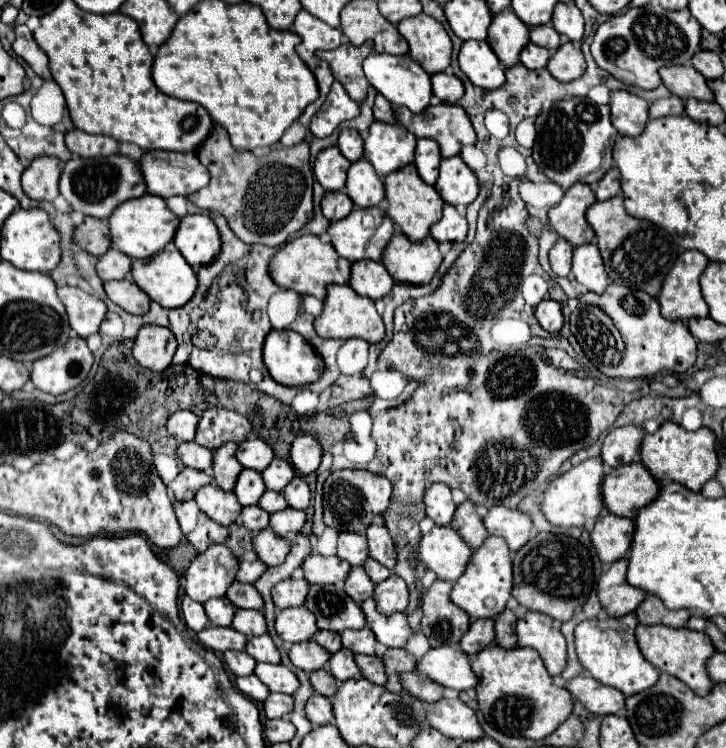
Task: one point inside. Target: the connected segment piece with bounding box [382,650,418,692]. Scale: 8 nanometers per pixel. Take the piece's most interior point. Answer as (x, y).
(396, 661)

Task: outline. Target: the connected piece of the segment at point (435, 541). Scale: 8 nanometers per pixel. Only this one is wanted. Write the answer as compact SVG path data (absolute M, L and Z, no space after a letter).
M434 526L430 534L424 534L420 540L420 560L424 566L440 580L456 582L468 566L472 548L452 530L450 526Z

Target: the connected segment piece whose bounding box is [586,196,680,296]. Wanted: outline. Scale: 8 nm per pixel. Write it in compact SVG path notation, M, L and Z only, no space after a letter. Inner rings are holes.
M614 196L610 200L596 202L594 206L588 208L586 220L596 232L596 244L600 248L602 258L604 258L604 266L606 266L606 272L610 276L610 282L628 286L630 290L648 292L650 296L658 296L664 276L668 274L668 270L672 268L672 262L680 254L680 248L672 242L672 238L662 228L658 228L646 220L632 218L624 210L622 196ZM616 250L624 252L624 260L614 266L612 256Z

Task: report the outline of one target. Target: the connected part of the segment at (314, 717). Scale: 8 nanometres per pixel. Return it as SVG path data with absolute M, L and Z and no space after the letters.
M314 694L308 704L306 704L306 716L312 724L322 726L322 724L334 724L332 722L332 704L328 698Z

